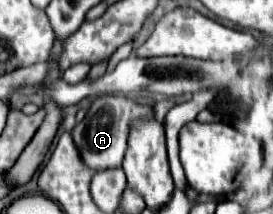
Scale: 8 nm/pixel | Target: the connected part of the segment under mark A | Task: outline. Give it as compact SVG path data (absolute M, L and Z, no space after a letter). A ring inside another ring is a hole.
M116 95L96 97L96 101L92 103L86 117L72 129L72 139L74 139L74 145L80 153L82 163L92 171L122 167L124 153L126 153L128 119L132 119L132 115L140 115L140 111L152 111L152 107L136 105L128 97L116 97Z

